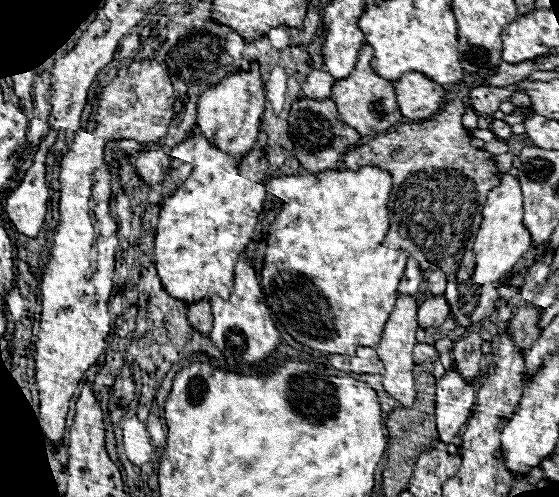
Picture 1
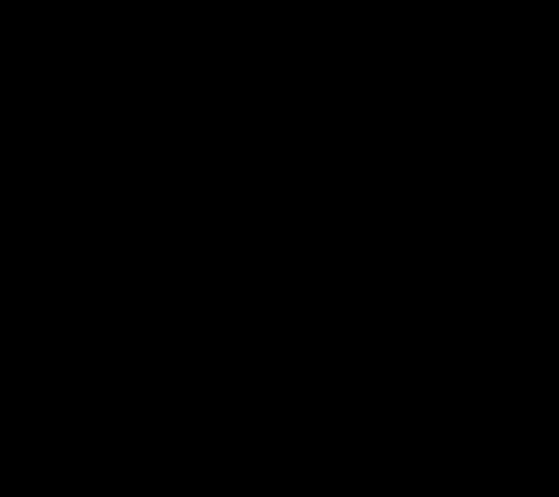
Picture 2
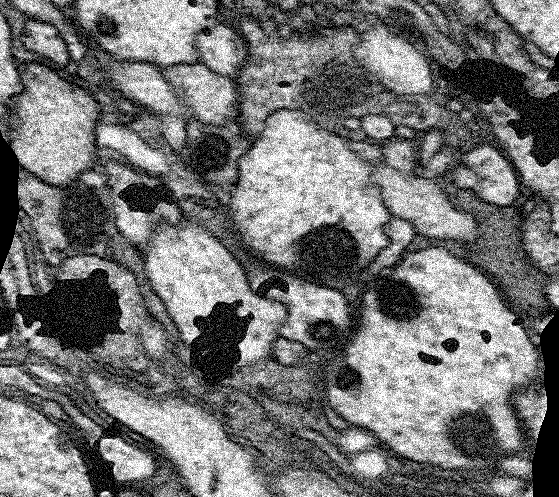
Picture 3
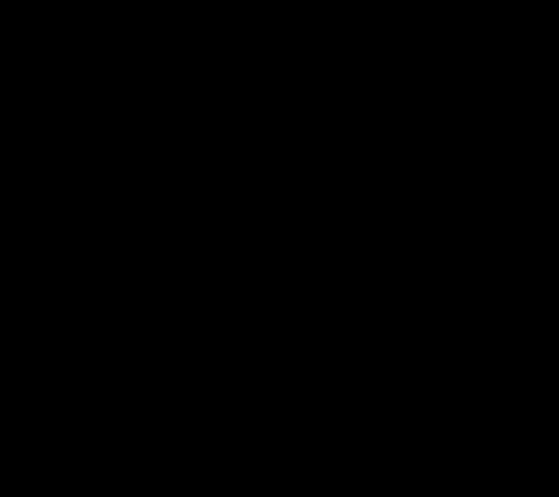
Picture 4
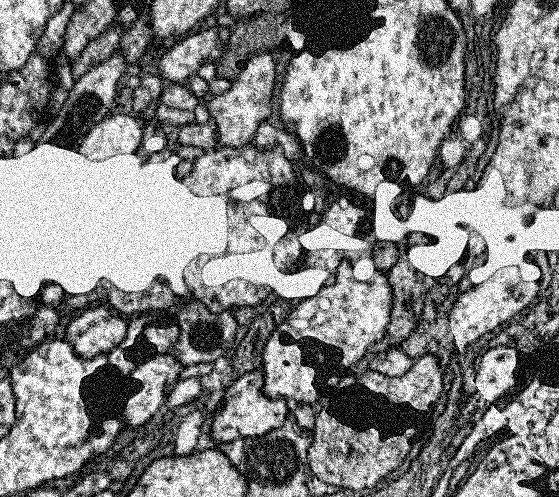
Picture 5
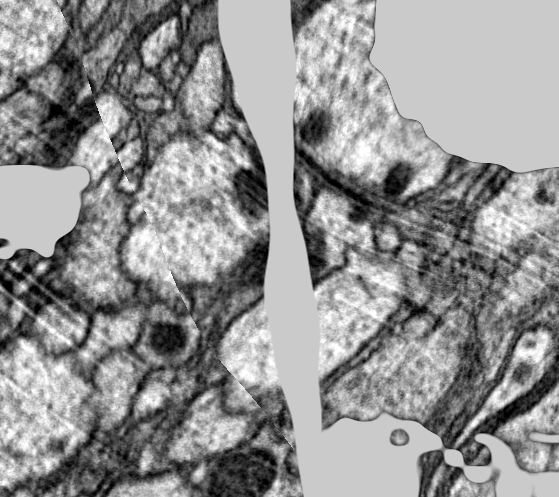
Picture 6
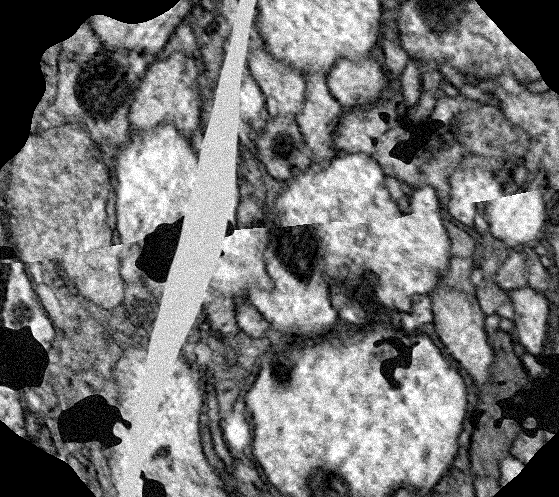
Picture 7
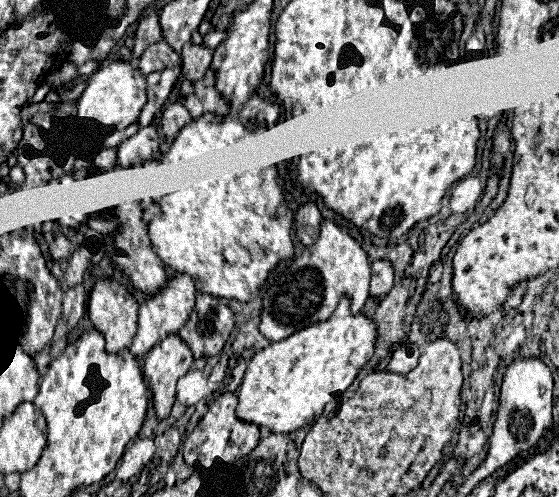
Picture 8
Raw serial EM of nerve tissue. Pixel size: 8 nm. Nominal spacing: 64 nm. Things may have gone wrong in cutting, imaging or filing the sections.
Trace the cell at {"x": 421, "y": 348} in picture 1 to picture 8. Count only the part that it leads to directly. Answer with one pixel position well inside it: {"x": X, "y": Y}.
{"x": 161, "y": 56}

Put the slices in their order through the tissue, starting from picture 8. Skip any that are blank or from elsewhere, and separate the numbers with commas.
8, 7, 6, 5, 3, 1

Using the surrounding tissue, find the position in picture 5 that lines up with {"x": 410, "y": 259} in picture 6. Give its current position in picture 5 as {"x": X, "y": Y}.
{"x": 397, "y": 284}

